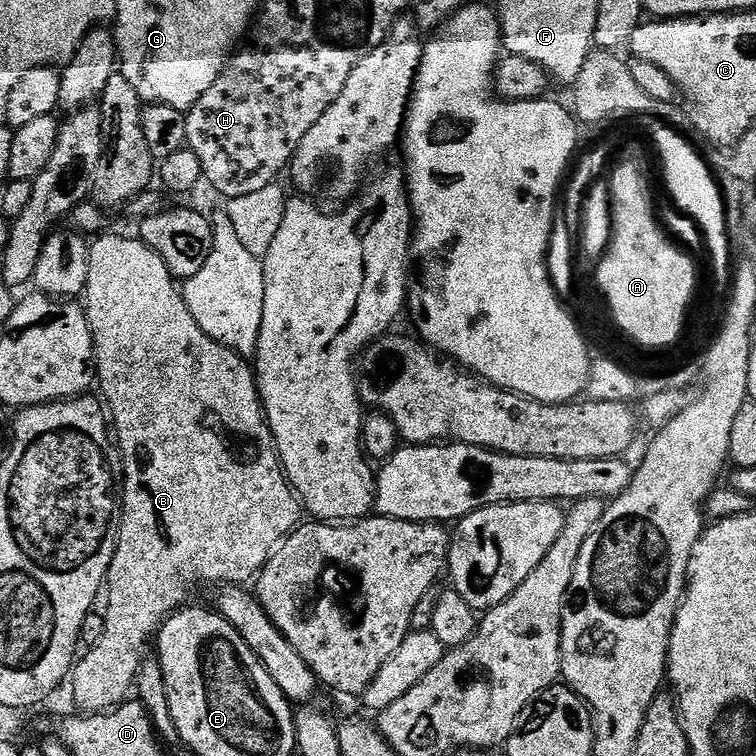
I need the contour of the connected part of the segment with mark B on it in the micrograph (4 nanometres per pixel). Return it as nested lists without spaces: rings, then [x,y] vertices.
[[[109,234],[101,235],[99,238],[91,241],[88,253],[90,254],[90,274],[88,275],[88,286],[86,289],[86,311],[88,313],[88,325],[92,331],[92,340],[96,343],[96,375],[98,377],[98,388],[104,391],[102,395],[103,403],[106,405],[107,411],[110,413],[110,424],[114,429],[115,439],[118,441],[118,451],[124,461],[124,483],[122,485],[122,511],[120,514],[120,533],[116,539],[116,553],[108,567],[108,578],[106,581],[106,596],[108,592],[108,609],[103,609],[102,615],[104,617],[104,637],[102,642],[98,642],[98,646],[87,649],[77,659],[71,673],[70,685],[72,684],[72,696],[76,699],[76,704],[81,713],[95,714],[97,712],[106,712],[116,707],[118,704],[124,703],[129,699],[130,693],[133,691],[136,675],[140,669],[141,660],[145,659],[146,652],[144,647],[159,633],[161,624],[172,615],[173,612],[185,607],[189,603],[188,595],[199,586],[200,580],[204,584],[220,584],[219,586],[244,586],[249,582],[255,581],[260,575],[260,571],[267,564],[271,558],[272,553],[276,551],[278,545],[291,534],[296,531],[298,525],[302,520],[302,505],[300,499],[297,498],[292,487],[288,485],[288,480],[284,477],[284,470],[280,467],[280,456],[276,452],[276,443],[272,440],[272,431],[268,425],[268,420],[264,416],[264,408],[260,404],[260,395],[258,394],[258,386],[256,385],[256,374],[253,365],[249,363],[245,357],[240,356],[234,349],[228,349],[224,345],[220,345],[214,339],[210,338],[208,334],[202,330],[201,326],[194,320],[194,315],[190,314],[184,301],[183,291],[178,287],[178,281],[173,276],[171,270],[166,266],[166,262],[162,262],[162,258],[154,250],[150,250],[150,246],[146,246],[144,241],[139,238],[131,240],[128,236],[108,236]]]

